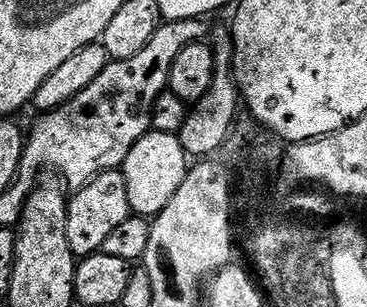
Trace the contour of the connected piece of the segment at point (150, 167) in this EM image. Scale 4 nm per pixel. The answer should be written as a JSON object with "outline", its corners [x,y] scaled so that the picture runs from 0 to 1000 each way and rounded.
{"outline":[[[409,423],[346,498],[335,567],[346,603],[346,642],[360,697],[373,707],[425,707],[477,642],[488,603],[499,603],[520,541],[518,508],[504,502],[490,450],[466,427]]]}

